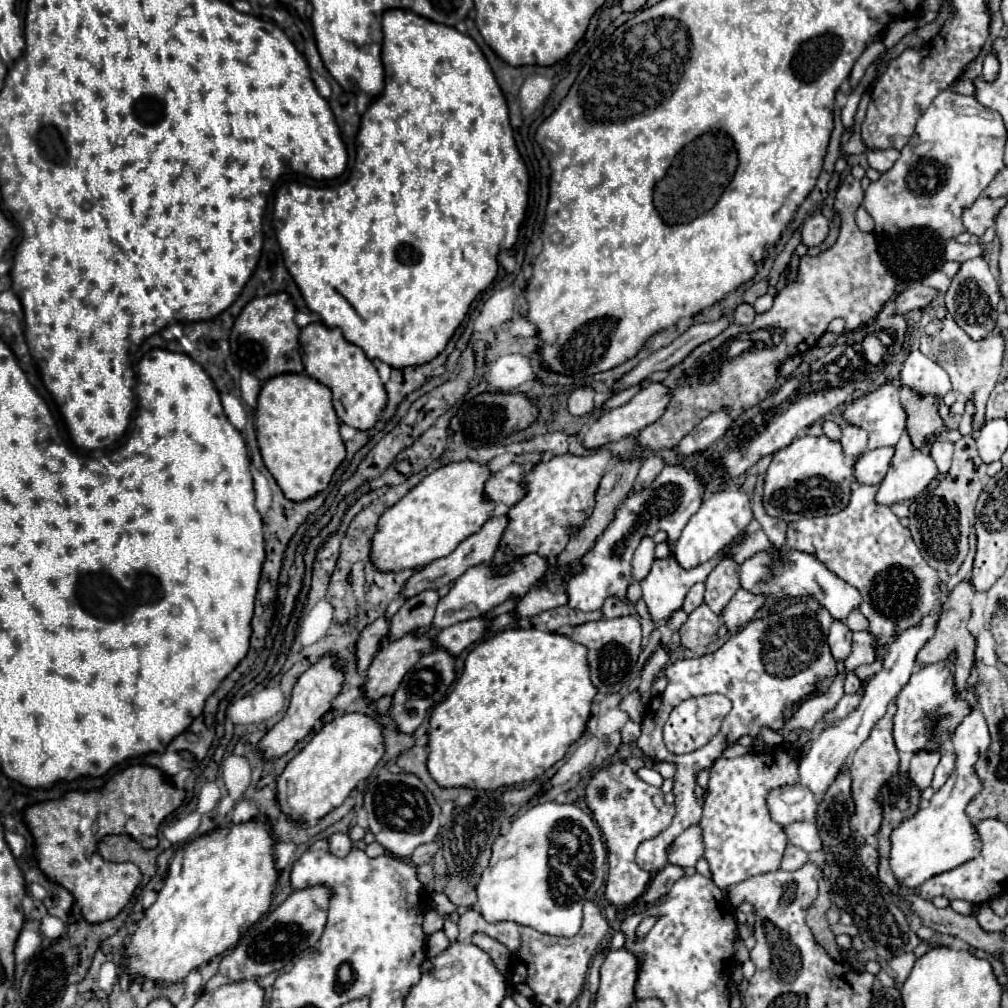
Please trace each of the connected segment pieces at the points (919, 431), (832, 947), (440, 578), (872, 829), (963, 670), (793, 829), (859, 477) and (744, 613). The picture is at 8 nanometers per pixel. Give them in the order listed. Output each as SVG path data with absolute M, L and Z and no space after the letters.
M900 387L902 405L908 411L906 428L914 445L922 445L926 437L932 433L942 435L946 431L942 417L938 415L938 399L936 395L916 395L912 387Z
M820 879L818 897L814 899L814 903L812 903L810 909L808 909L806 923L808 923L808 927L812 929L816 941L818 941L818 943L828 951L828 955L834 957L836 961L840 961L840 959L842 959L840 949L838 949L838 945L836 945L836 941L834 941L834 935L832 935L832 931L830 931L830 927L828 927L828 921L826 921L826 917L824 917L824 913L826 913L828 907L830 907L828 885L826 885L824 879Z
M496 515L494 519L488 519L488 521L482 525L482 529L480 529L478 533L472 533L470 537L466 537L448 557L436 559L436 561L432 561L430 565L426 565L426 567L414 571L414 575L412 575L412 577L406 581L406 585L402 587L400 595L402 595L404 599L408 599L408 597L414 597L414 595L418 595L418 593L422 593L422 591L426 591L426 589L440 589L440 587L444 587L446 583L456 581L462 573L466 573L466 569L476 567L476 565L486 565L486 563L490 563L492 557L494 557L494 551L498 549L498 543L500 543L500 537L502 537L502 533L504 533L504 529L506 529L506 523L508 523L508 517L506 517L506 515Z
M896 703L888 705L886 715L876 723L876 727L870 731L870 737L858 747L858 751L852 757L850 773L852 773L852 795L856 801L856 813L850 819L850 829L854 833L854 839L864 841L868 835L876 835L882 823L882 807L876 803L878 791L888 779L898 771L898 751L892 737L892 717L896 711Z
M962 581L950 591L948 599L944 601L944 611L940 611L940 623L936 623L936 631L934 631L932 639L928 639L928 643L916 655L918 665L932 665L932 663L944 661L952 653L956 653L956 659L954 659L954 687L956 687L956 693L962 693L966 689L968 677L970 677L970 671L972 671L972 665L974 665L976 641L970 635L970 631L966 629L966 623L968 623L968 617L970 617L970 607L972 607L972 597L974 597L974 589L972 589L970 581Z
M800 821L800 823L790 823L788 827L784 827L784 833L788 837L788 841L808 853L812 851L820 851L822 843L818 837L818 829L812 821Z
M880 447L872 451L864 451L854 463L854 477L860 485L878 485L890 465L894 455L894 447Z
M738 589L734 593L734 597L730 599L730 603L726 605L726 609L722 611L722 621L728 629L732 627L742 627L744 623L748 623L754 613L764 605L764 597L762 595L752 595L744 589Z

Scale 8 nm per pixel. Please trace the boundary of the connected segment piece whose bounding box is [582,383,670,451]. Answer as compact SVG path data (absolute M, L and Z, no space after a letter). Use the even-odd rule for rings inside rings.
M652 383L648 389L638 391L626 405L616 407L616 409L612 409L612 411L606 411L606 413L584 433L584 439L582 439L584 447L586 447L588 451L594 451L594 449L600 449L600 447L606 445L606 443L614 443L614 441L620 441L620 439L624 439L624 437L628 437L628 435L636 435L638 431L642 431L644 427L648 427L650 423L654 423L654 421L664 413L668 401L670 401L668 389L666 389L664 385L660 385L660 383Z

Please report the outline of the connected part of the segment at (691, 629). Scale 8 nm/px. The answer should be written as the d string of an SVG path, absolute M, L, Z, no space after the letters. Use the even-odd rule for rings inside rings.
M702 603L692 613L688 613L686 623L680 627L680 643L686 649L706 647L716 639L716 631L720 627L720 617Z

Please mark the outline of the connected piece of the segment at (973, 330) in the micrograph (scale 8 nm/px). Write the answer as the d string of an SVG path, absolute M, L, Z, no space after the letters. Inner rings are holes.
M986 257L980 259L970 259L964 261L960 265L960 271L952 277L952 283L946 291L946 307L950 311L950 315L954 317L954 321L972 337L972 339L982 339L986 337L994 325L996 325L996 317L998 317L998 307L1000 307L1000 293L998 293L998 281L996 277L990 273L988 261Z

